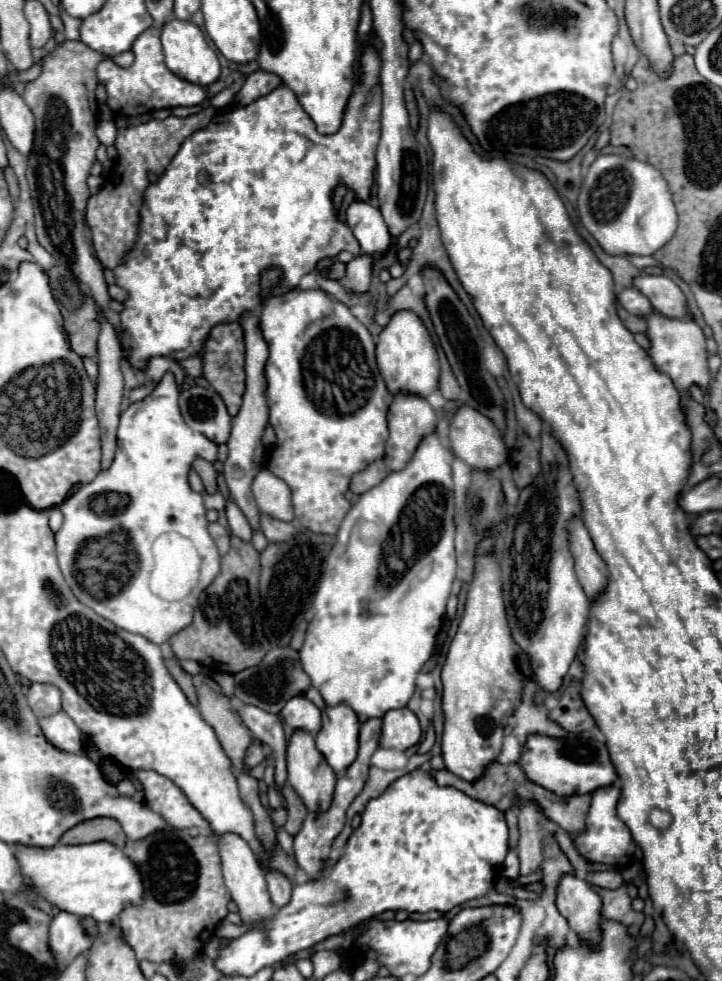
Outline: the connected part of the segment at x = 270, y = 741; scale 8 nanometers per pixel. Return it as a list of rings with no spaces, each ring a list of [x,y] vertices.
[[[242,705],[238,709],[242,721],[252,731],[254,739],[260,739],[272,749],[272,761],[274,761],[274,789],[282,793],[282,787],[286,785],[286,737],[282,729],[282,721],[278,715],[270,715],[268,711],[262,711],[260,707],[246,707]]]

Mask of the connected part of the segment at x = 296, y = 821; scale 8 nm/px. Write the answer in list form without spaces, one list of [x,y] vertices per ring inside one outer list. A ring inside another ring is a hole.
[[[286,785],[286,791],[284,791],[284,799],[286,799],[286,805],[288,807],[288,821],[286,821],[286,831],[294,837],[302,823],[304,823],[304,817],[306,817],[306,807],[302,807],[302,801],[298,799],[298,795],[294,795],[294,789],[290,785]]]

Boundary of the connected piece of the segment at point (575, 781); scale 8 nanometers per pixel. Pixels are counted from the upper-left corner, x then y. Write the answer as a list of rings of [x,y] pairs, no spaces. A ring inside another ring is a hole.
[[[530,735],[518,763],[526,771],[526,775],[534,779],[534,783],[546,787],[548,791],[554,791],[556,795],[592,793],[598,787],[608,787],[616,781],[616,771],[610,763],[606,745],[586,737],[550,739],[544,735]]]

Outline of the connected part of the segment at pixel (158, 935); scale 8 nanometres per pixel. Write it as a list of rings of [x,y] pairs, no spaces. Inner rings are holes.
[[[160,829],[140,841],[128,841],[124,847],[124,853],[136,863],[142,883],[144,883],[144,903],[142,905],[126,905],[118,917],[118,925],[122,927],[124,939],[130,943],[130,947],[136,951],[138,961],[172,961],[182,963],[194,959],[198,955],[198,947],[204,947],[210,939],[214,927],[226,917],[228,901],[232,899],[226,891],[218,849],[214,847],[212,839],[206,839],[206,835],[198,835],[198,839],[184,831],[184,829]],[[162,899],[184,899],[174,903],[162,903]]]

